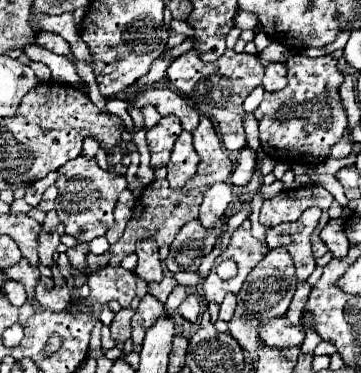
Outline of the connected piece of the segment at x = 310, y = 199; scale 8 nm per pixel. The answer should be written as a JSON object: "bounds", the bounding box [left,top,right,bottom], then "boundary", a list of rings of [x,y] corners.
{"bounds":[259,185,333,257],"boundary":[[[321,185],[281,191],[277,197],[263,203],[259,219],[263,225],[279,225],[281,221],[287,221],[287,219],[299,219],[307,207],[319,205],[323,209],[323,217],[311,235],[311,243],[313,243],[313,257],[323,257],[327,253],[327,247],[319,239],[319,233],[329,221],[327,211],[329,211],[331,203],[333,203],[333,195],[329,191],[325,191]]]}

